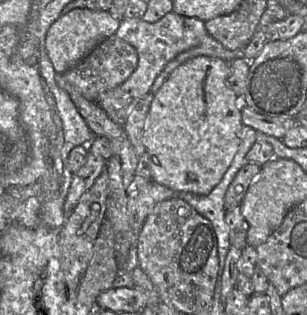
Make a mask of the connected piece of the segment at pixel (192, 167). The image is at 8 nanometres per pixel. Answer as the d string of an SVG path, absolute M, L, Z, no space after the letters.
M197 56L174 69L153 95L144 121L142 143L148 154L151 179L173 191L208 195L222 180L240 147L242 99L227 85L230 63L208 56Z

